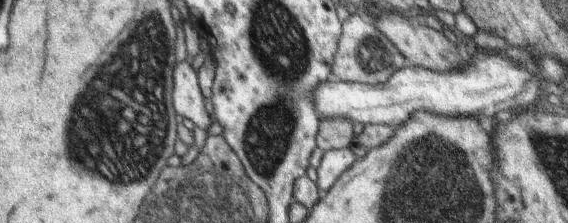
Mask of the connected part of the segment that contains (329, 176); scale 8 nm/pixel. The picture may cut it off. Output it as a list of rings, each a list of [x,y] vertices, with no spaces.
[[[349,148],[325,151],[319,166],[316,168],[317,180],[315,183],[319,192],[322,194],[328,191],[333,186],[333,183],[336,182],[337,177],[356,160],[357,157]]]

